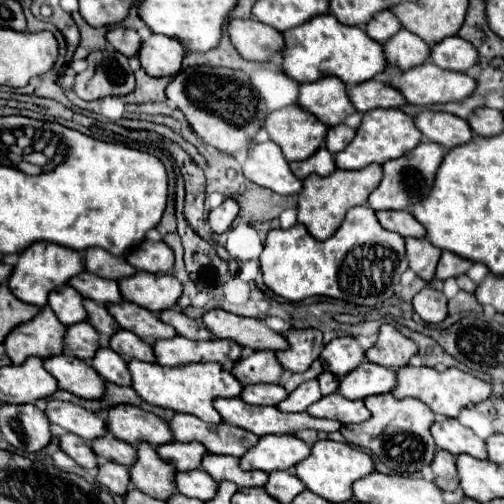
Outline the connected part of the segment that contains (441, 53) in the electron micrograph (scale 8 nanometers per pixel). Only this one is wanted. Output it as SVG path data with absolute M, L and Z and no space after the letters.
M458 35L448 37L440 43L434 43L430 47L430 59L442 69L460 71L460 73L466 73L470 67L478 63L476 49L472 47L472 43L466 43Z

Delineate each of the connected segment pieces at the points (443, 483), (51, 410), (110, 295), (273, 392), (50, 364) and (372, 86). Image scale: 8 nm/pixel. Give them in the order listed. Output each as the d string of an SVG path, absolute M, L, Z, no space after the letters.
M438 451L434 461L432 461L432 471L436 475L436 485L444 491L456 491L460 485L458 471L456 471L456 457L450 455L448 451Z
M48 401L46 415L52 423L68 429L84 441L94 441L108 433L106 421L102 417L68 401Z
M88 271L76 275L70 279L70 285L82 293L86 299L98 301L102 305L108 303L120 303L122 301L122 293L118 289L118 283L110 281L110 279L100 279L98 275L92 275Z
M270 383L248 385L242 391L242 401L246 401L248 405L278 405L286 397L288 393L282 385L270 385Z
M62 353L52 359L44 359L46 371L56 375L60 389L66 389L82 399L102 399L106 395L106 383L96 375L96 371L82 359Z
M370 79L368 83L360 83L356 87L348 87L348 97L350 97L350 103L356 105L358 113L366 113L378 107L406 105L404 97L400 97L400 91L376 79Z

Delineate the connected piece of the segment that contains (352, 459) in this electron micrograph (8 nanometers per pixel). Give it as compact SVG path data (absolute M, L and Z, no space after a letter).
M316 441L312 445L312 453L294 467L294 473L306 483L306 487L330 503L350 501L354 497L352 483L364 475L370 475L372 471L374 471L374 461L368 453L348 443L336 443L336 441Z

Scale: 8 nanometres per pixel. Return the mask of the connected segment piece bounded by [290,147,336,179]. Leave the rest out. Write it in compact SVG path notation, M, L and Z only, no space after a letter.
M320 147L312 157L304 159L304 161L294 161L294 163L290 163L290 171L292 171L298 179L304 179L304 177L308 177L308 175L312 175L312 173L316 173L316 175L320 175L320 177L326 177L326 175L330 175L334 169L336 169L334 157L332 157L330 151L324 149L324 147Z

